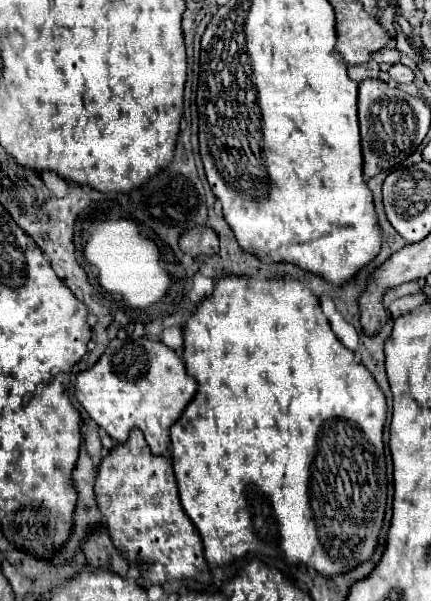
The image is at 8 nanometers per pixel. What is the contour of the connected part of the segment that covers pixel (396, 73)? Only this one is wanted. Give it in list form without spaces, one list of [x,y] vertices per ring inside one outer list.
[[[402,63],[392,65],[392,67],[388,69],[388,73],[390,73],[390,77],[392,77],[396,83],[412,83],[412,79],[414,79],[414,71],[412,71],[410,67],[402,65]]]

